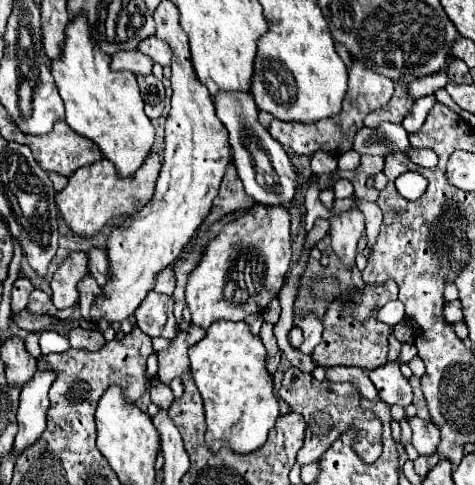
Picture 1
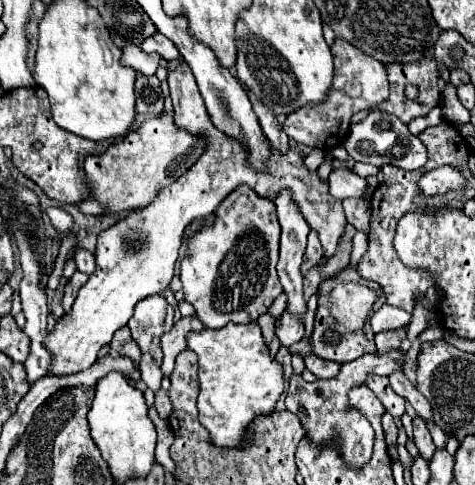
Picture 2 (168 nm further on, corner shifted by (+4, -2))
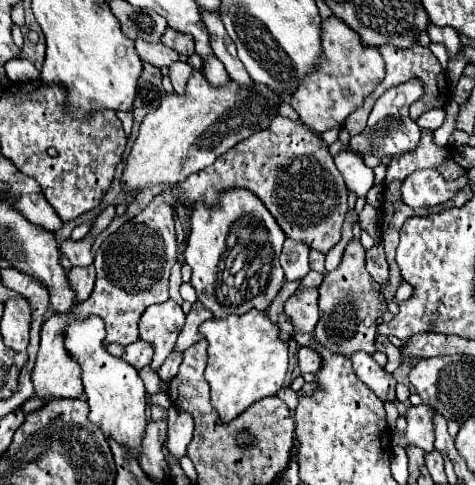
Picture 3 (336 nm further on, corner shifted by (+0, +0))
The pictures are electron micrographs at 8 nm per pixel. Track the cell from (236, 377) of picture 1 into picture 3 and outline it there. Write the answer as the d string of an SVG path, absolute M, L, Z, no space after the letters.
M251 309L245 315L205 321L199 331L209 341L209 363L205 379L211 387L211 403L227 423L241 415L255 401L277 395L287 373L287 343L279 337L279 325L271 323L267 313Z

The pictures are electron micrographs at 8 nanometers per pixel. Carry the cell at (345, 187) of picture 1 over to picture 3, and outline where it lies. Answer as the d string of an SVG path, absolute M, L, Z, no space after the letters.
M345 149L345 151L337 153L333 159L335 159L335 165L341 171L349 191L353 191L357 195L365 195L373 187L375 173L371 167L367 167L363 163L363 157Z

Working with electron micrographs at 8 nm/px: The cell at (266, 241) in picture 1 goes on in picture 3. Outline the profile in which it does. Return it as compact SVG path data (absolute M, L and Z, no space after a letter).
M237 187L223 191L219 195L219 203L213 207L207 207L201 201L193 203L191 235L185 249L185 263L193 269L191 285L195 287L199 301L207 305L207 309L213 311L215 317L227 317L233 313L243 315L249 309L265 311L279 293L281 285L285 283L283 269L279 265L279 253L283 241L285 235L281 227L275 223L271 213L267 213L267 207L261 205L261 199L247 189Z

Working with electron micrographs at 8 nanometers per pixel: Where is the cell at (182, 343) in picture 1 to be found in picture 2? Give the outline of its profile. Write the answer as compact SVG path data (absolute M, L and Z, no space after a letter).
M193 315L193 317L179 319L169 333L163 333L163 337L161 337L161 349L163 349L161 371L163 371L165 377L171 375L175 357L185 349L185 337L187 337L187 333L189 331L201 331L201 329L203 329L201 321Z

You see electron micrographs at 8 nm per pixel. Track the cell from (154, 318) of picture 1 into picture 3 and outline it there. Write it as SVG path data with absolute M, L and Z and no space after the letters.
M173 299L145 309L139 325L139 339L151 341L155 345L155 357L153 357L151 369L157 369L173 351L175 337L179 335L183 321L185 321L185 315L179 303L175 303Z

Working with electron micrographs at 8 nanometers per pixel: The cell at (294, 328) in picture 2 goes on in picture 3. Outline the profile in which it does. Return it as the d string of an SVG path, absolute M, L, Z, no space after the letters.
M297 289L295 295L291 295L285 303L285 313L293 321L295 331L313 333L317 319L319 319L319 307L317 307L317 289Z

